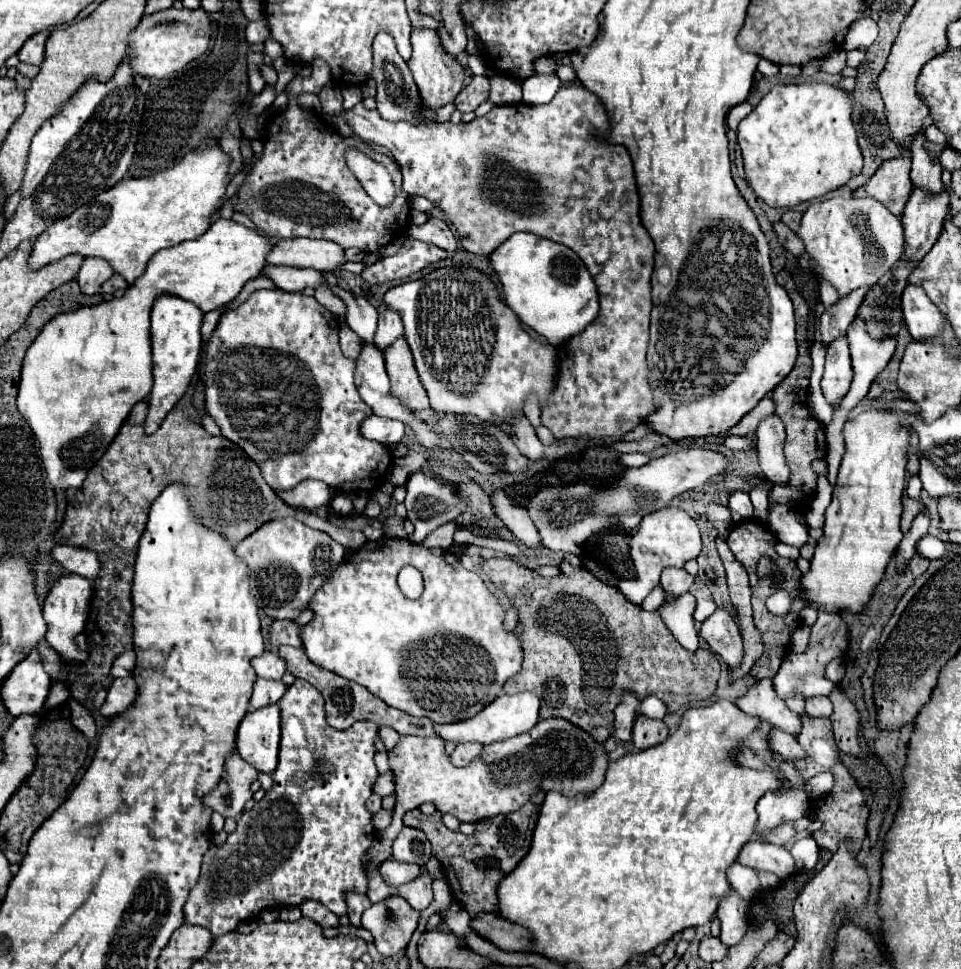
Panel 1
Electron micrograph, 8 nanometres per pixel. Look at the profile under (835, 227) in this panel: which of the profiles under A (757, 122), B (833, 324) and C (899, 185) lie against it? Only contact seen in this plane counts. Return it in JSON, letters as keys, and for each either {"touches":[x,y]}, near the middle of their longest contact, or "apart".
{"A":{"touches":[819,198]},"B":{"touches":[855,289]},"C":{"touches":[879,202]}}

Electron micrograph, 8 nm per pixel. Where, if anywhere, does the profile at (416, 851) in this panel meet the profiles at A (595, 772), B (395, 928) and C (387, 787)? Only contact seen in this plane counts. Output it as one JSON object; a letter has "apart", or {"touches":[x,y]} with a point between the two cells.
{"A":{"touches":[393,842]},"B":"apart","C":"apart"}

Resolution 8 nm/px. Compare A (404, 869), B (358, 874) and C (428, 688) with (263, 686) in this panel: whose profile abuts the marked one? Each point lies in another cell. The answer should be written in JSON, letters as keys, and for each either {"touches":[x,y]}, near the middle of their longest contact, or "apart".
{"A":"apart","B":{"touches":[283,695]},"C":"apart"}

